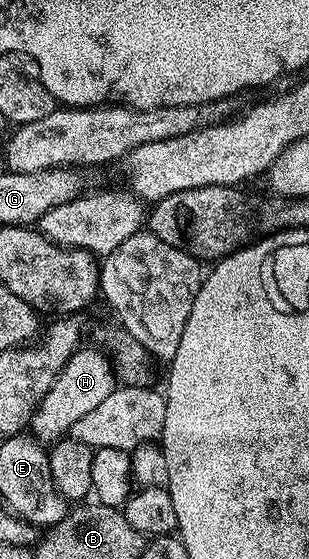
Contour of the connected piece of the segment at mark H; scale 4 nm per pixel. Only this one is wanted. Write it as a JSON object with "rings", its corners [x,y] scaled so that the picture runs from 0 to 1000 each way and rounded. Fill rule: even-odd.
{"rings":[[[314,621],[275,623],[252,623],[236,640],[201,657],[107,737],[100,775],[117,787],[136,792],[201,787],[246,753],[269,750],[269,742],[307,735],[307,728],[320,728],[320,721],[333,721],[333,714],[346,714],[346,707],[359,707],[369,699],[366,658],[343,633]]]}

